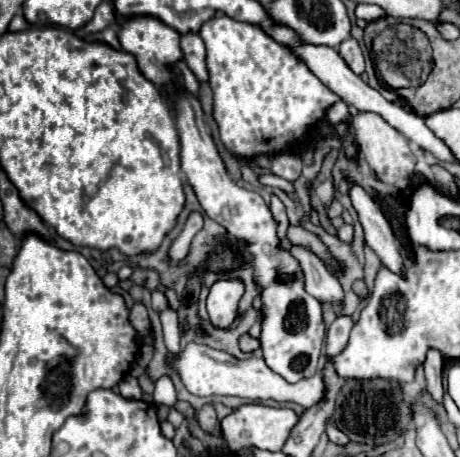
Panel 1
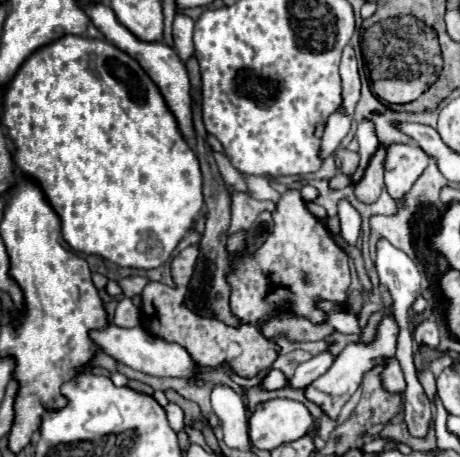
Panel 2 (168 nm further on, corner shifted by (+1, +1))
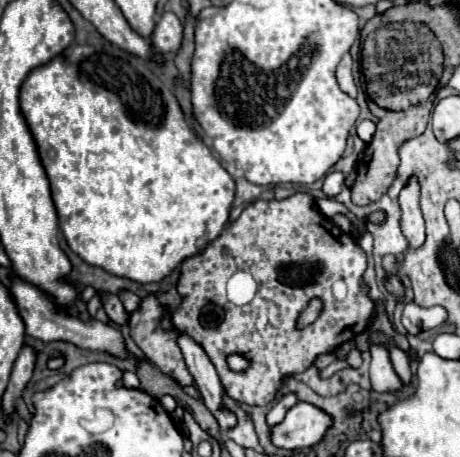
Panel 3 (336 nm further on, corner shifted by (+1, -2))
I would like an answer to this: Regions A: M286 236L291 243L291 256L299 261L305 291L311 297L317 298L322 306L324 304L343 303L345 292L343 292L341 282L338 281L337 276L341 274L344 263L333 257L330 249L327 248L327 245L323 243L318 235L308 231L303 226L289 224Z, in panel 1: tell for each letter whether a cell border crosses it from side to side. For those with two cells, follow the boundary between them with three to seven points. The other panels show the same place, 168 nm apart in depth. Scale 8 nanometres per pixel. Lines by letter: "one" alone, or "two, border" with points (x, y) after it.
A: two, border (291, 246), (302, 246), (310, 250), (336, 277)

